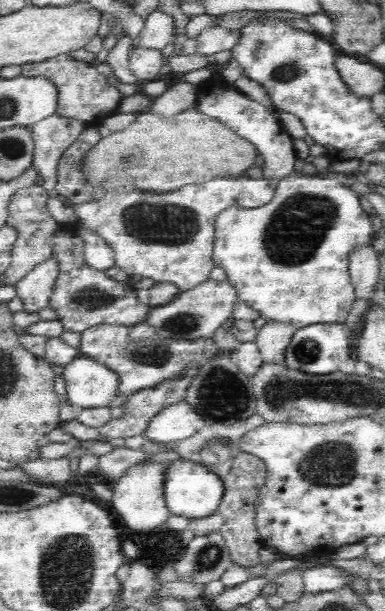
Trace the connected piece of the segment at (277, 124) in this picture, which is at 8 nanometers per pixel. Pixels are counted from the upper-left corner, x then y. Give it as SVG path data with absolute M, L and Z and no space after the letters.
M223 67L217 68L213 78L197 87L197 109L203 114L227 124L240 138L251 142L264 160L262 166L264 177L267 180L281 180L298 169L298 156L293 149L292 138L286 132L276 114L268 111L259 102L250 99L241 93L235 85L220 82Z

